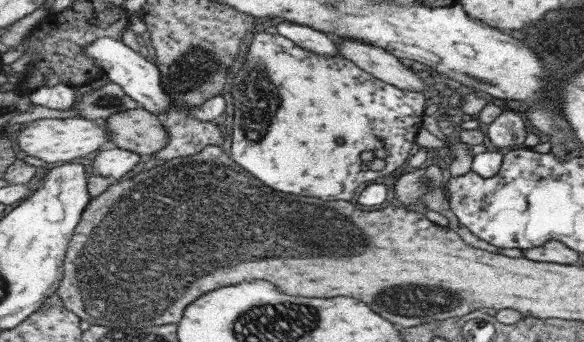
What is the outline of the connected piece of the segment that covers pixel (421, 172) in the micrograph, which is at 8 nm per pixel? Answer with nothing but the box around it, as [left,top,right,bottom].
[394,164,498,253]

